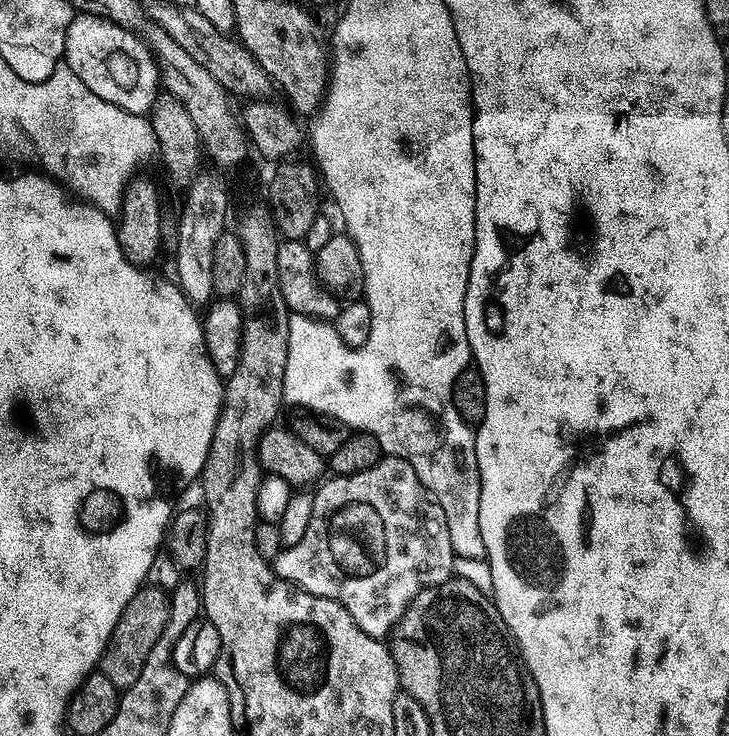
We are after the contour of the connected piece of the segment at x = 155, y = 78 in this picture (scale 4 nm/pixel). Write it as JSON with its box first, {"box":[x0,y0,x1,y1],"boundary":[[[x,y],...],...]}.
{"box":[62,15,162,116],"boundary":[[[73,15],[70,26],[66,30],[62,60],[71,72],[78,74],[78,78],[82,78],[82,82],[86,82],[86,86],[90,86],[90,90],[94,90],[94,94],[98,94],[98,98],[102,98],[122,110],[133,112],[136,116],[151,113],[152,103],[156,100],[158,89],[162,84],[160,69],[156,59],[152,56],[152,51],[134,33],[122,30],[122,26],[101,16]]]}

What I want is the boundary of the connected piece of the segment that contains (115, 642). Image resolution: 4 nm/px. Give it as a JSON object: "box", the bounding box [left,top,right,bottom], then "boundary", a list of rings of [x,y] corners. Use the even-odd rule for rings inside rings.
{"box":[98,586,171,690],"boundary":[[[145,586],[138,590],[138,594],[134,594],[134,598],[130,598],[126,610],[122,610],[122,618],[118,618],[118,626],[114,626],[114,634],[98,665],[99,671],[104,672],[116,688],[123,690],[138,682],[138,674],[142,674],[142,666],[146,666],[146,658],[154,642],[158,642],[166,629],[171,608],[169,597],[167,591],[164,593],[160,588]]]}

